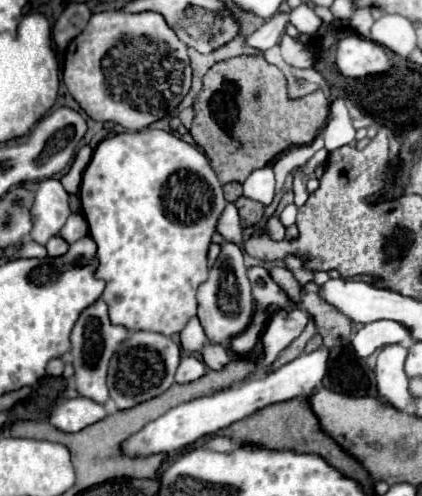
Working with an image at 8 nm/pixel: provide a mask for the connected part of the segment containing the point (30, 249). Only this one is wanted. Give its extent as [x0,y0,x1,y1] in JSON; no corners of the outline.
[18,240,47,258]

